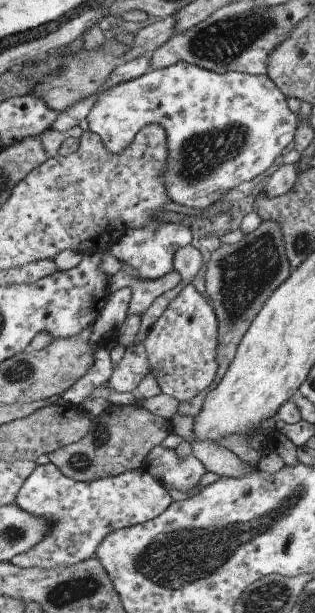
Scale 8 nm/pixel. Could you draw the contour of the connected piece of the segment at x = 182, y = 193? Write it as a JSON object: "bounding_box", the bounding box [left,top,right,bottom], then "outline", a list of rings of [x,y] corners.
{"bounding_box":[89,62,299,207],"outline":[[[178,62],[169,68],[162,68],[140,76],[138,79],[123,83],[118,87],[114,87],[105,92],[97,104],[93,107],[92,113],[89,115],[90,131],[99,133],[113,154],[119,156],[125,152],[138,137],[139,133],[144,128],[152,124],[163,125],[166,128],[167,136],[169,139],[169,158],[167,161],[167,190],[169,197],[174,199],[178,205],[194,206],[194,207],[212,207],[224,199],[224,195],[233,192],[236,187],[240,187],[244,181],[250,181],[254,177],[258,177],[260,173],[264,173],[274,159],[278,157],[286,145],[292,141],[292,135],[295,135],[299,129],[299,117],[296,117],[288,105],[286,105],[286,98],[283,92],[278,89],[275,82],[268,78],[266,75],[254,76],[250,74],[240,73],[239,71],[231,71],[228,73],[220,73],[211,69],[206,69],[204,66],[194,65],[188,62]]]}

